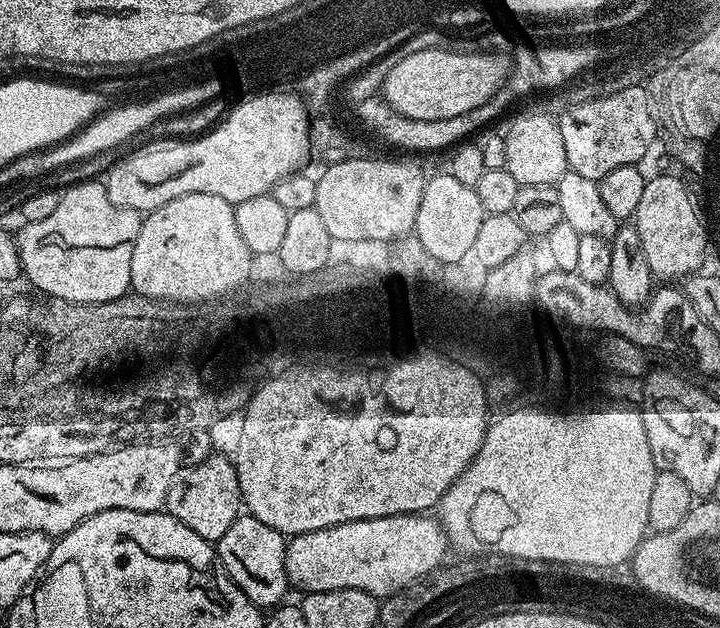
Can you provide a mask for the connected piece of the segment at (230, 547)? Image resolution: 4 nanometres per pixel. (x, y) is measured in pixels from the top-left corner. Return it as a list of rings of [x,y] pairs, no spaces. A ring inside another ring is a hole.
[[[241,514],[236,517],[234,526],[230,526],[230,530],[226,530],[226,534],[222,534],[222,538],[215,541],[214,547],[217,561],[224,573],[257,608],[271,609],[287,597],[284,595],[290,592],[286,574],[288,545],[283,532],[274,530],[274,526],[266,526],[266,522],[258,522],[258,518]]]

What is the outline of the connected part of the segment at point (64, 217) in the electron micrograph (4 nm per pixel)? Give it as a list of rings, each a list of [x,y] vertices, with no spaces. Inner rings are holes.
[[[101,181],[74,184],[61,193],[58,206],[48,217],[34,223],[26,222],[18,232],[21,271],[38,288],[39,293],[74,303],[103,303],[122,297],[131,289],[133,242],[137,240],[142,224],[141,213],[112,203],[107,187]]]

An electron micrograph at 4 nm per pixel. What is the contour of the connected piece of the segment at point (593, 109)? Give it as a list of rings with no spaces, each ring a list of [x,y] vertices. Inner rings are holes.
[[[625,86],[617,92],[584,98],[581,104],[565,110],[558,116],[562,146],[565,147],[569,169],[582,178],[601,181],[612,170],[628,165],[639,165],[652,143],[657,143],[658,133],[647,106],[644,86]]]

